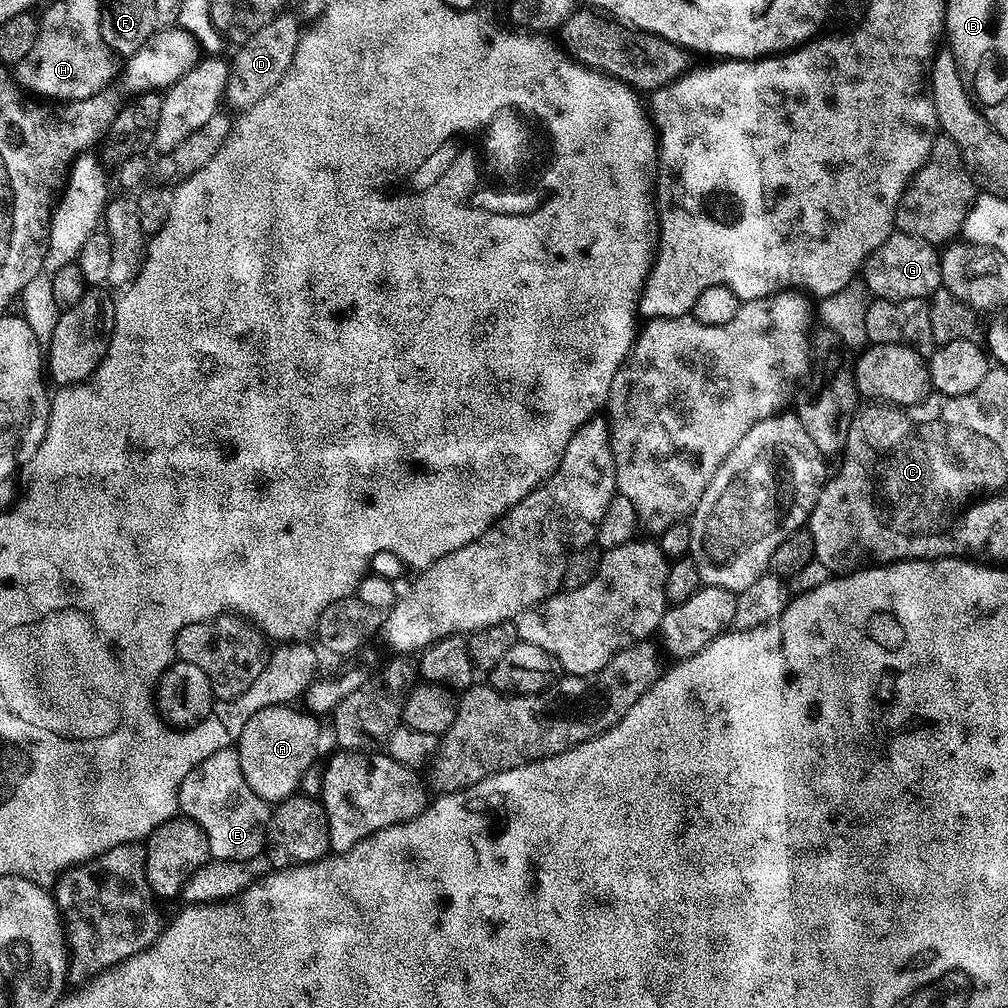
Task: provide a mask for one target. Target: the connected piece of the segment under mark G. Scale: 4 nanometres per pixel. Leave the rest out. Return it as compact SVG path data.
M896 230L865 260L862 280L863 276L864 284L869 289L864 284L863 287L877 300L905 300L906 298L928 300L942 287L940 252L937 245L926 242L922 238L914 238L914 234Z

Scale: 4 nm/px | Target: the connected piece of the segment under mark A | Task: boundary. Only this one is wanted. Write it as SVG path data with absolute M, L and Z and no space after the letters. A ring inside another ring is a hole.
M275 704L266 706L266 710L258 710L258 714L242 726L242 734L234 744L238 762L242 762L242 778L246 778L246 786L250 786L258 798L269 802L286 800L293 795L306 770L317 763L321 721L307 710L298 712L294 709L286 704Z

